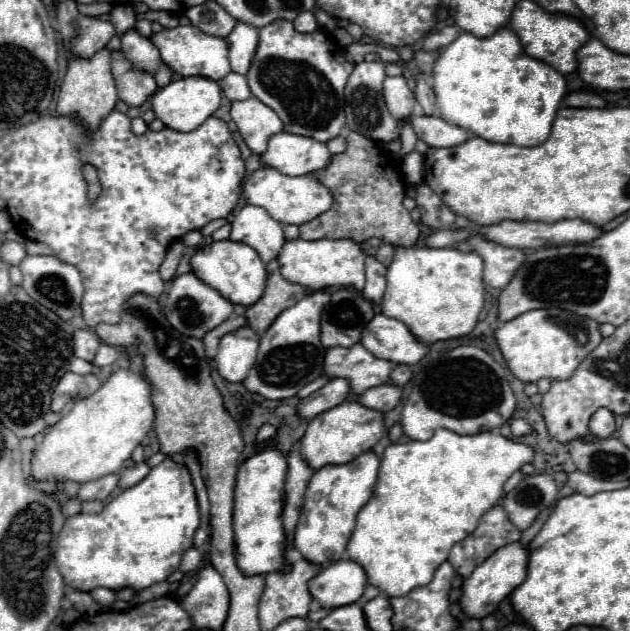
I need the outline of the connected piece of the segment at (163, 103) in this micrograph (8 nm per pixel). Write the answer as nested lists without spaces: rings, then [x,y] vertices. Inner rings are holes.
[[[189,76],[169,82],[169,86],[157,90],[153,94],[153,112],[155,116],[169,128],[179,132],[195,130],[199,124],[203,124],[221,104],[221,86],[219,82],[203,76]]]

